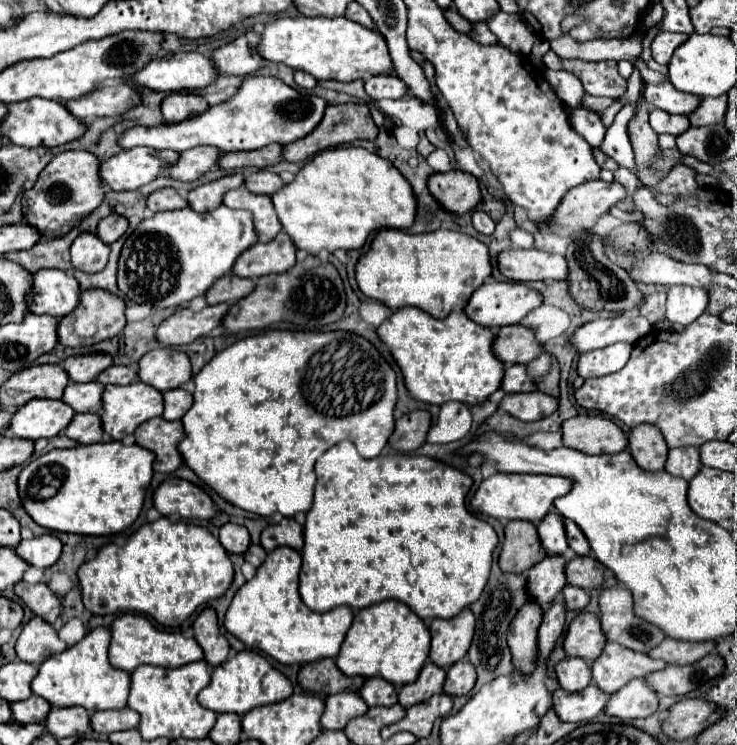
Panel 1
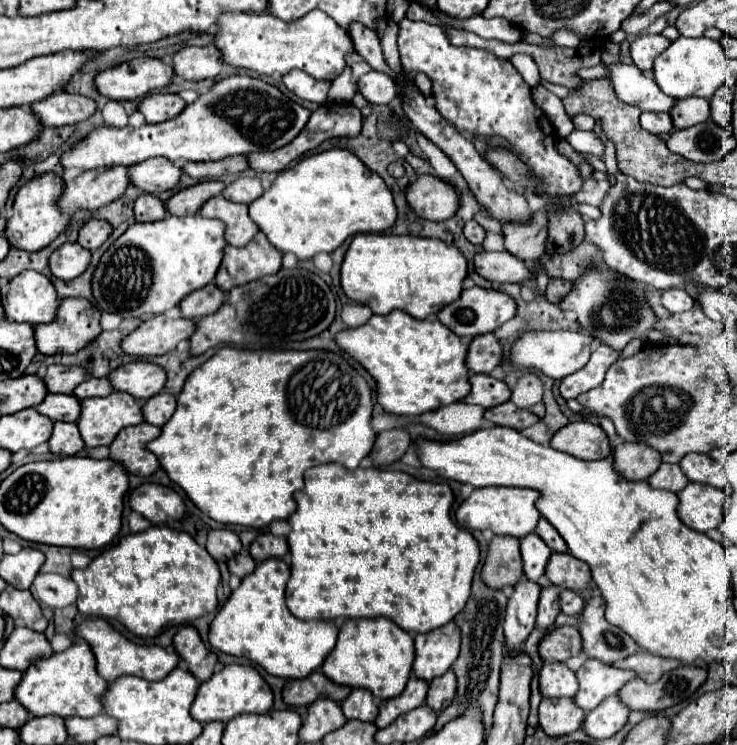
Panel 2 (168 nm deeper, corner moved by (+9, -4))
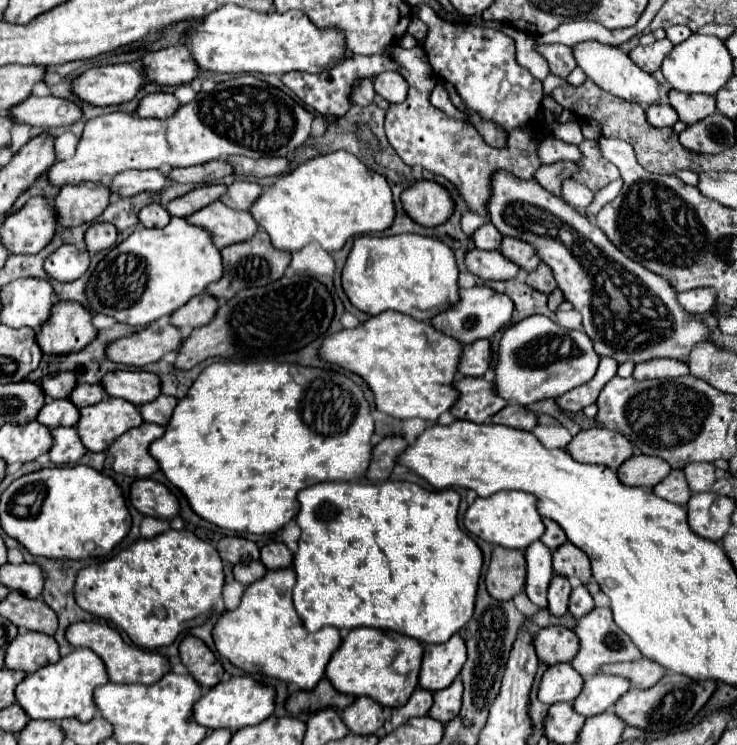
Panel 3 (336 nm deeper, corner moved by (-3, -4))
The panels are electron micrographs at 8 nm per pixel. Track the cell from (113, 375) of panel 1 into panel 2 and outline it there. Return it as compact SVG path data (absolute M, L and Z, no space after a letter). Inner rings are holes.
M106 377L102 379L86 379L82 381L74 391L72 395L76 395L76 399L86 399L86 397L106 397L112 393L112 385Z

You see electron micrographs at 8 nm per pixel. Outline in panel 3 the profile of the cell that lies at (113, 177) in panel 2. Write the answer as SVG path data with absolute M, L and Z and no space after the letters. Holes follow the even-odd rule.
M82 183L64 185L54 201L58 225L76 227L82 223L92 223L110 203L114 191L104 183Z

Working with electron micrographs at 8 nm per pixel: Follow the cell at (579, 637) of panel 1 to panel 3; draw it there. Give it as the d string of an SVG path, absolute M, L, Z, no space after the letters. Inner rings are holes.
M544 627L534 635L534 647L538 659L546 665L572 661L580 649L578 637L566 627Z

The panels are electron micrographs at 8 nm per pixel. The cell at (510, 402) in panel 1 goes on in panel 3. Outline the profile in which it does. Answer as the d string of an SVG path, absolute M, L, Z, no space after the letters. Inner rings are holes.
M506 405L502 411L498 411L492 417L492 423L532 431L538 425L538 417L536 417L536 413L532 413L530 409L526 409L522 405Z

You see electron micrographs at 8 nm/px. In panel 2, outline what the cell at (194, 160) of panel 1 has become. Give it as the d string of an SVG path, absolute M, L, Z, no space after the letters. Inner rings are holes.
M154 157L154 159L128 167L130 185L134 185L150 195L172 189L178 183L180 175L182 175L180 165L176 165L164 157Z

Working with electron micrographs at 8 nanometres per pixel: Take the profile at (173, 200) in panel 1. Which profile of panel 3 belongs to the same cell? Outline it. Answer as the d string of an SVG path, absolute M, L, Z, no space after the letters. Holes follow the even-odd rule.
M148 203L142 211L140 211L140 223L144 227L166 227L170 221L170 213L166 211L164 205L160 203Z

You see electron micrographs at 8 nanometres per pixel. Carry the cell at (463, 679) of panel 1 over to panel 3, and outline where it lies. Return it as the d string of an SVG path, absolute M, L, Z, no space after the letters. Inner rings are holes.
M456 677L450 687L434 693L434 705L428 715L442 723L448 723L452 717L460 713L460 707L462 707L462 681L460 677Z

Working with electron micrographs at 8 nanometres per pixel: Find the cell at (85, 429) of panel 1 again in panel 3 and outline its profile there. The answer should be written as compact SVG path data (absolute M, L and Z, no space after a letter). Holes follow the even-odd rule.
M56 427L52 429L52 437L54 445L50 449L50 459L56 465L76 463L86 453L86 447L82 445L76 427Z

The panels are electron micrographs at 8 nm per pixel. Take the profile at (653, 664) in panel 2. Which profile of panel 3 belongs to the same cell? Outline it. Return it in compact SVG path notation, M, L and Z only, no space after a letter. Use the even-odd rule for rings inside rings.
M642 657L638 661L628 661L628 663L612 663L612 665L604 665L600 667L602 673L612 673L612 675L622 675L630 679L630 685L638 687L638 689L648 689L652 685L656 685L666 669L662 665L658 665L656 661Z

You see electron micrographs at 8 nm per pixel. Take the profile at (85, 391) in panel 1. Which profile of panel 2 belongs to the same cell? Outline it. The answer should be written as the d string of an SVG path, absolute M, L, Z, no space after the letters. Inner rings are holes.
M46 395L46 399L36 407L40 415L46 415L52 421L70 421L76 423L80 417L80 401L74 395Z

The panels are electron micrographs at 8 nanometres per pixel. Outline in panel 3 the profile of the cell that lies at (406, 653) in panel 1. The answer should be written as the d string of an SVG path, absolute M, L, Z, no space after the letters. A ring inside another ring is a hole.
M352 629L340 649L332 655L326 677L332 681L332 685L346 695L368 695L374 701L378 701L382 707L396 707L404 705L412 691L418 685L418 673L422 665L422 645L396 631L384 631L384 629Z

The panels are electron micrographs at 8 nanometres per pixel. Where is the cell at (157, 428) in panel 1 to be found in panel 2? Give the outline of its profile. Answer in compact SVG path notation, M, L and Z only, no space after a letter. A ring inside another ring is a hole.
M140 423L122 429L110 445L110 459L120 463L128 473L150 477L160 465L154 453L146 449L146 443L160 435L160 427Z

